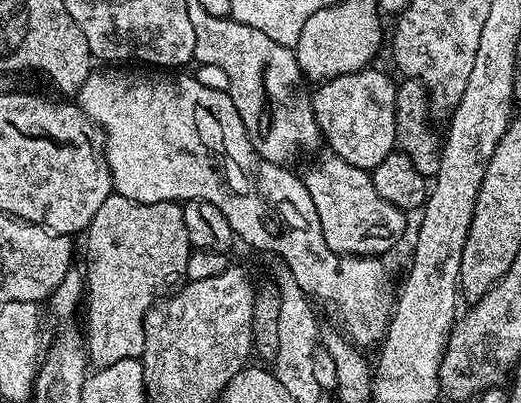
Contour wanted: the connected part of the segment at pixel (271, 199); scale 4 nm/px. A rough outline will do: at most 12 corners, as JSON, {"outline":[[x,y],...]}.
{"outline":[[147,67],[89,73],[114,192],[215,203],[340,332],[385,337],[380,256],[336,253],[304,180],[226,91]]}

